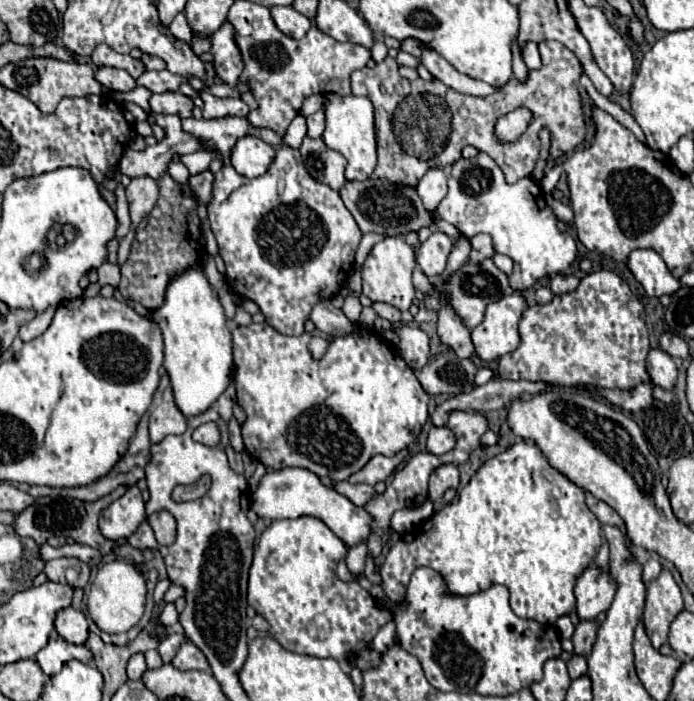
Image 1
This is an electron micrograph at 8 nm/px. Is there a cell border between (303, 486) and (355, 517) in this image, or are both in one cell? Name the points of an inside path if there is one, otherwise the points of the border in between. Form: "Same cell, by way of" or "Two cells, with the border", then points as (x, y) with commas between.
Same cell, by way of (305, 495), (350, 525)

